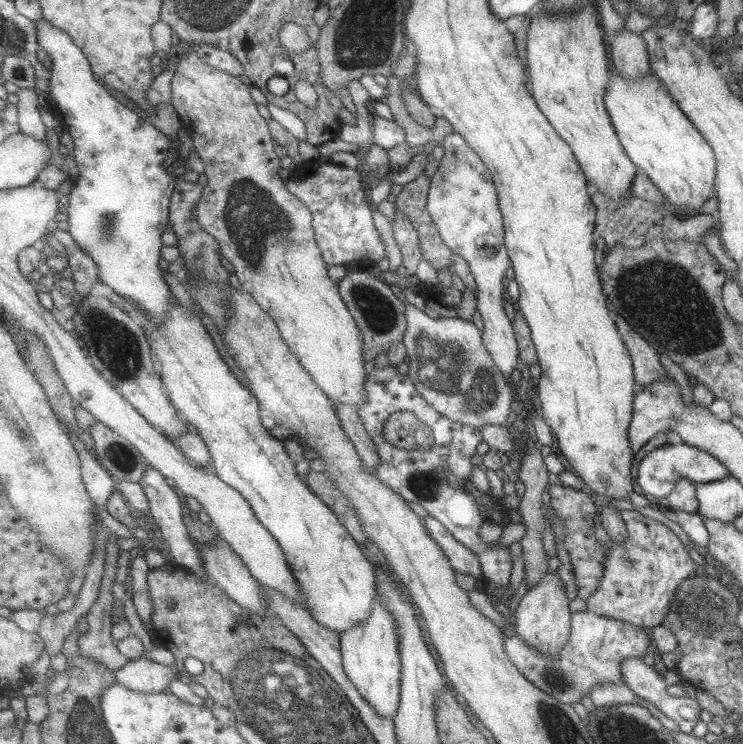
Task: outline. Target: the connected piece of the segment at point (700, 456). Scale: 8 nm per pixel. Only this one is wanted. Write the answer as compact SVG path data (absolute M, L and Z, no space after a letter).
M665 443L654 448L639 462L637 484L643 494L651 499L667 496L674 484L680 479L691 481L692 483L718 481L726 477L727 469L709 453L703 450L697 450L694 446L681 443L671 445Z

